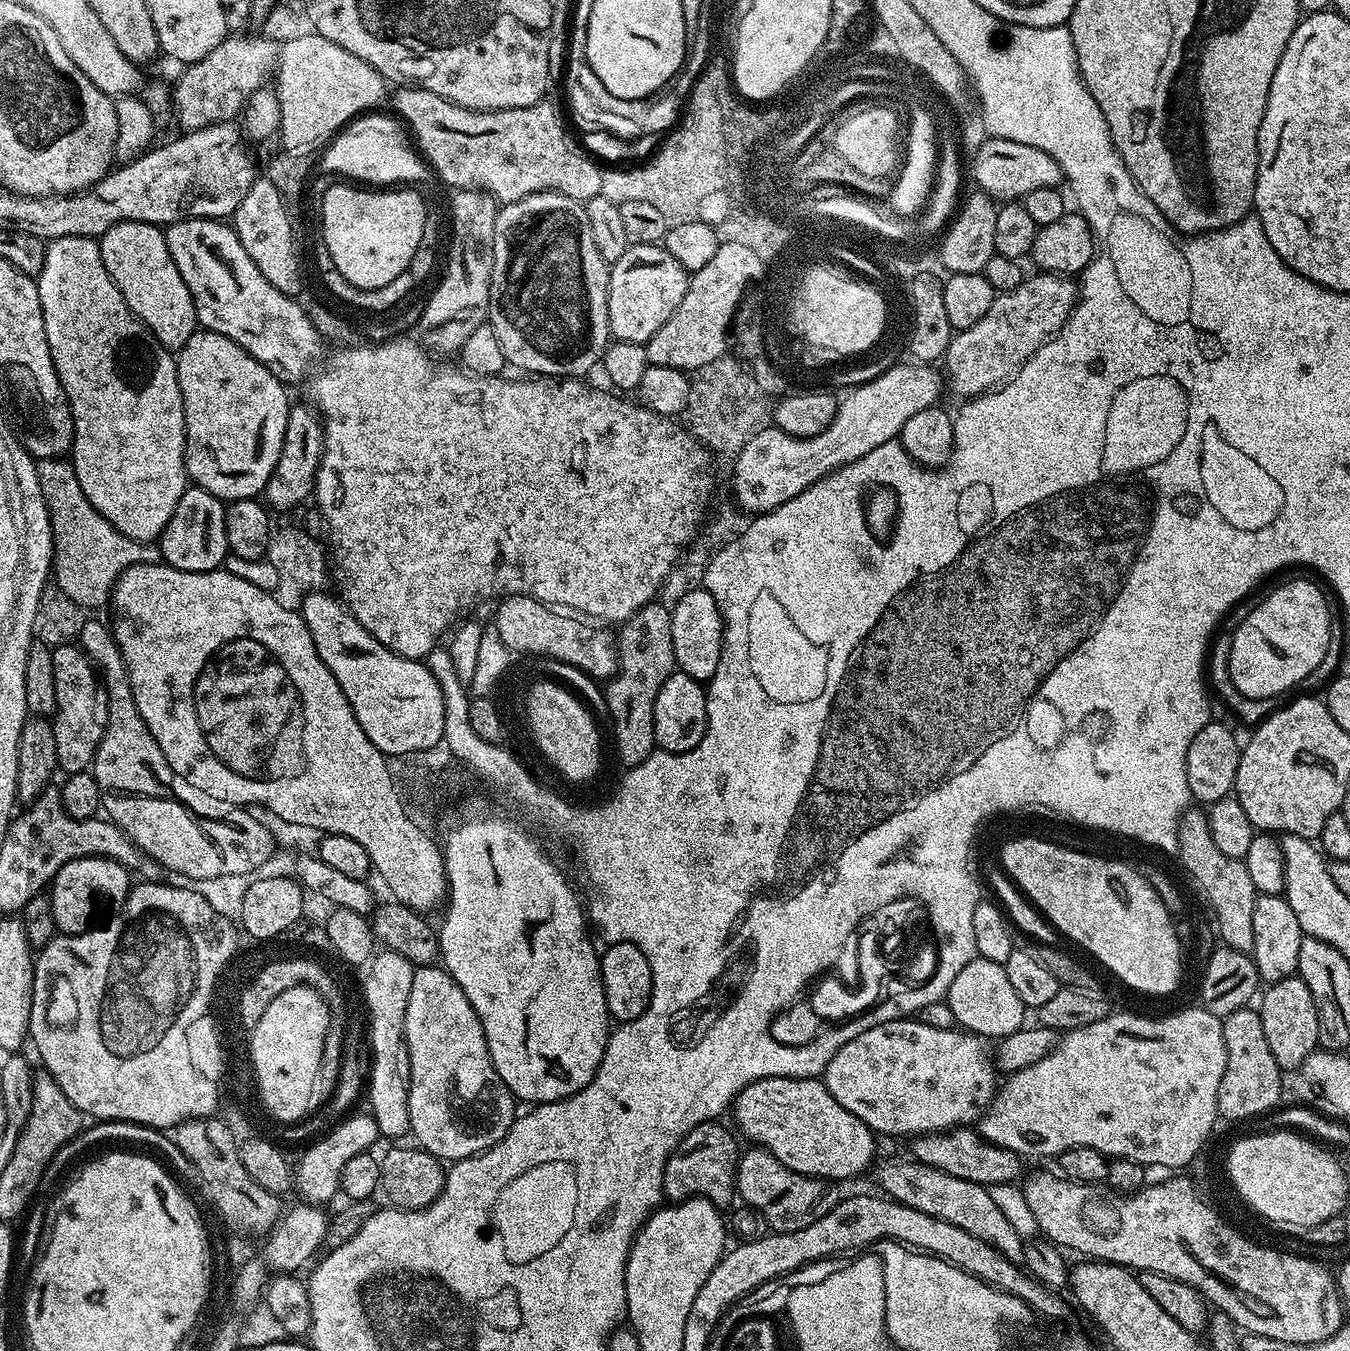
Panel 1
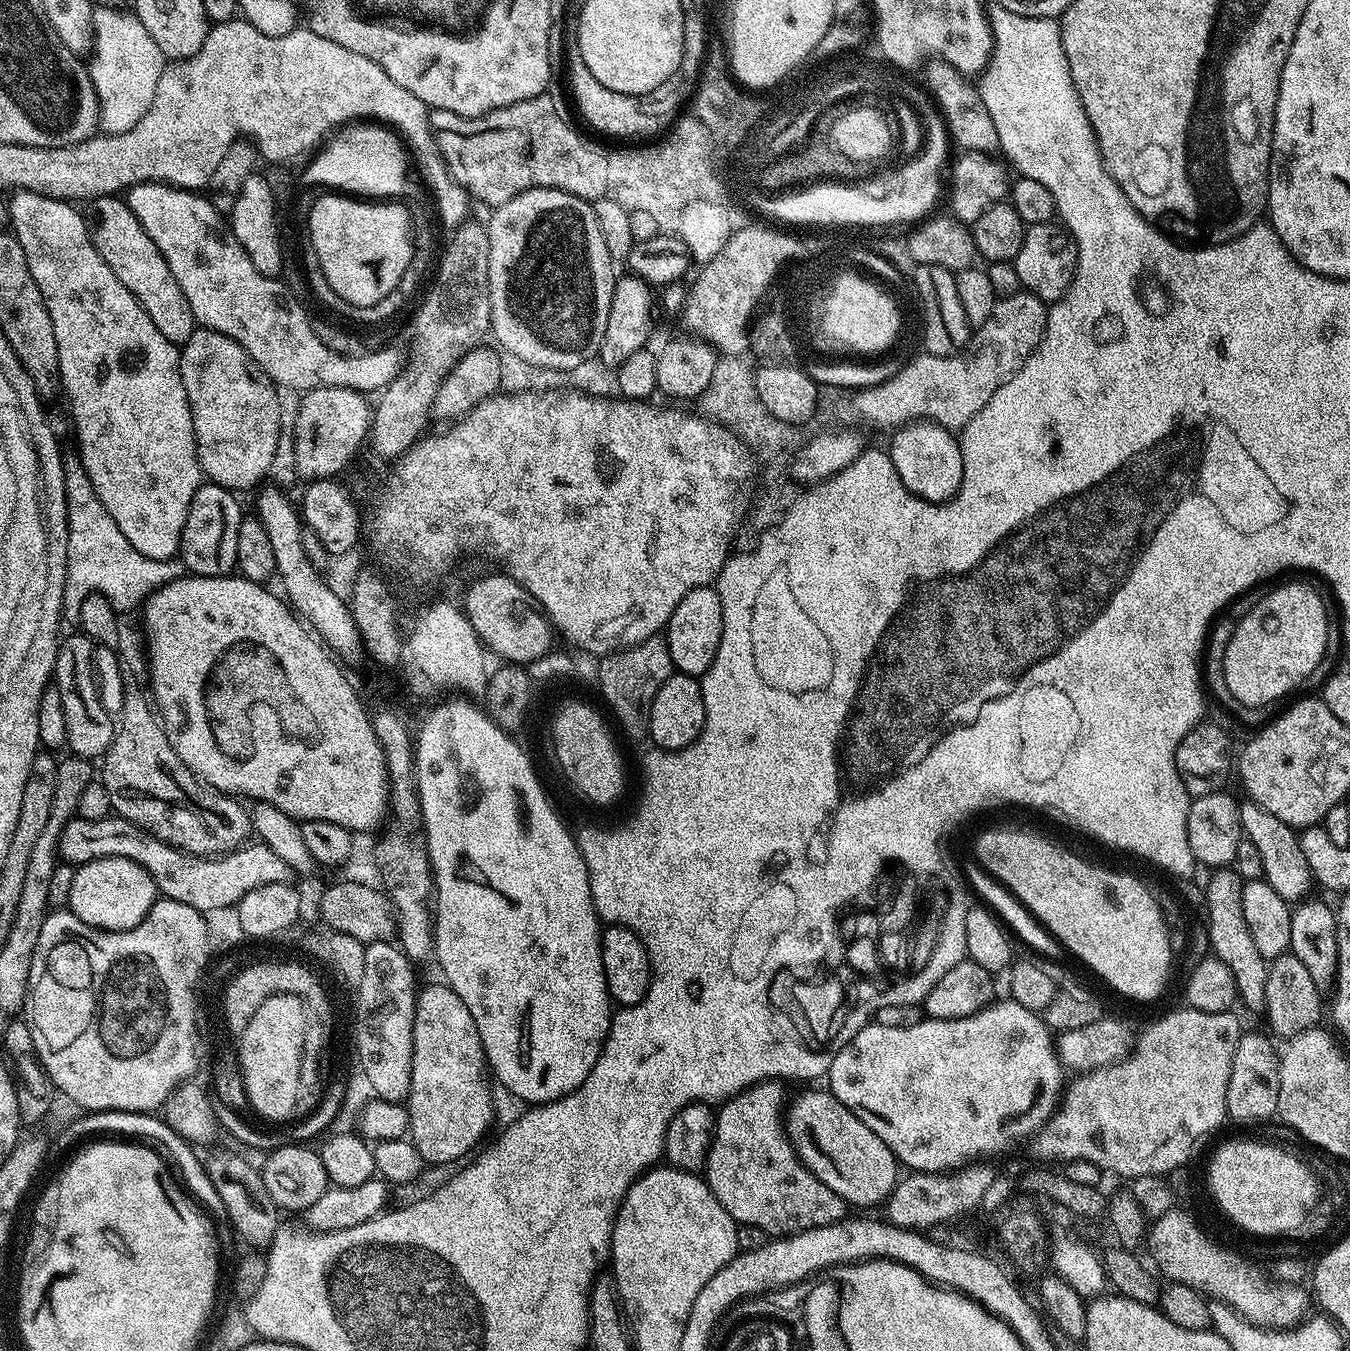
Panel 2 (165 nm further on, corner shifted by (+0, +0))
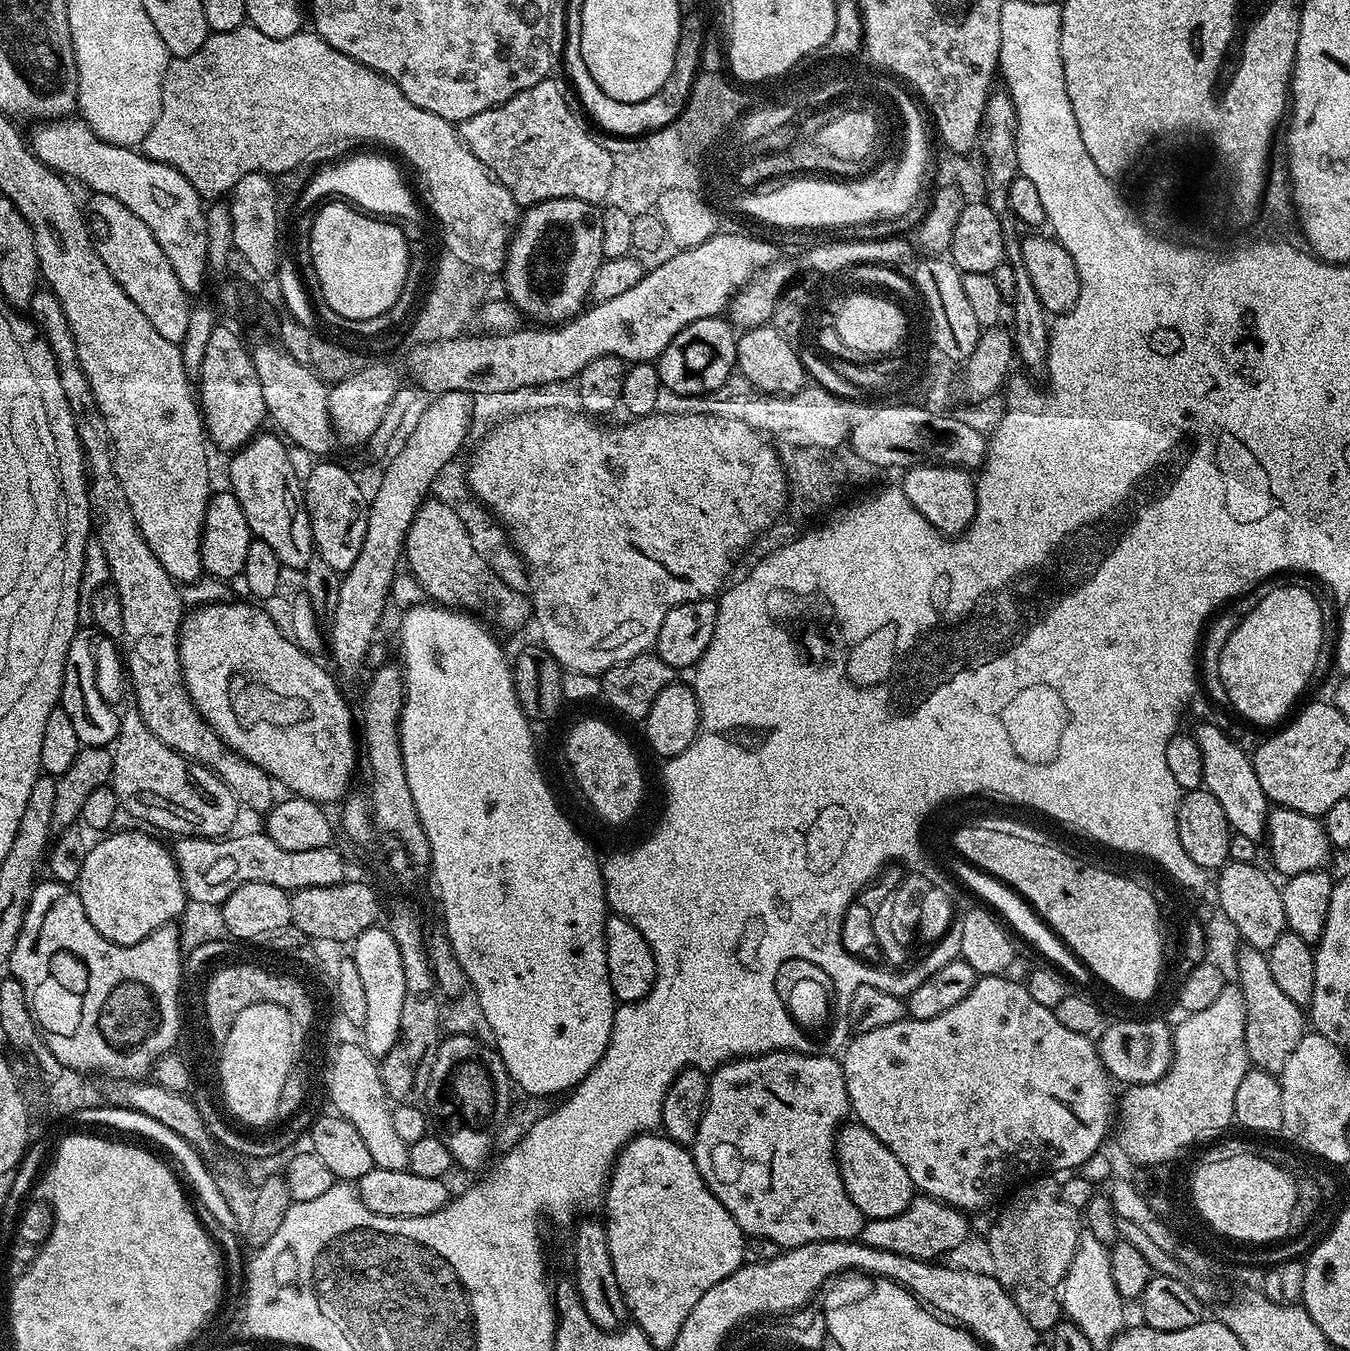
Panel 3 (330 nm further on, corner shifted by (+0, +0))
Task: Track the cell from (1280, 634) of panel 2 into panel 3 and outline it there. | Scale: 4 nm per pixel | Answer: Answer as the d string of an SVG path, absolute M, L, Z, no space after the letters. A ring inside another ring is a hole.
M1296 584L1270 589L1248 613L1240 616L1240 625L1226 638L1226 646L1220 651L1218 670L1227 703L1232 703L1237 714L1252 724L1279 725L1297 707L1296 699L1310 684L1322 638L1322 610L1317 593Z

